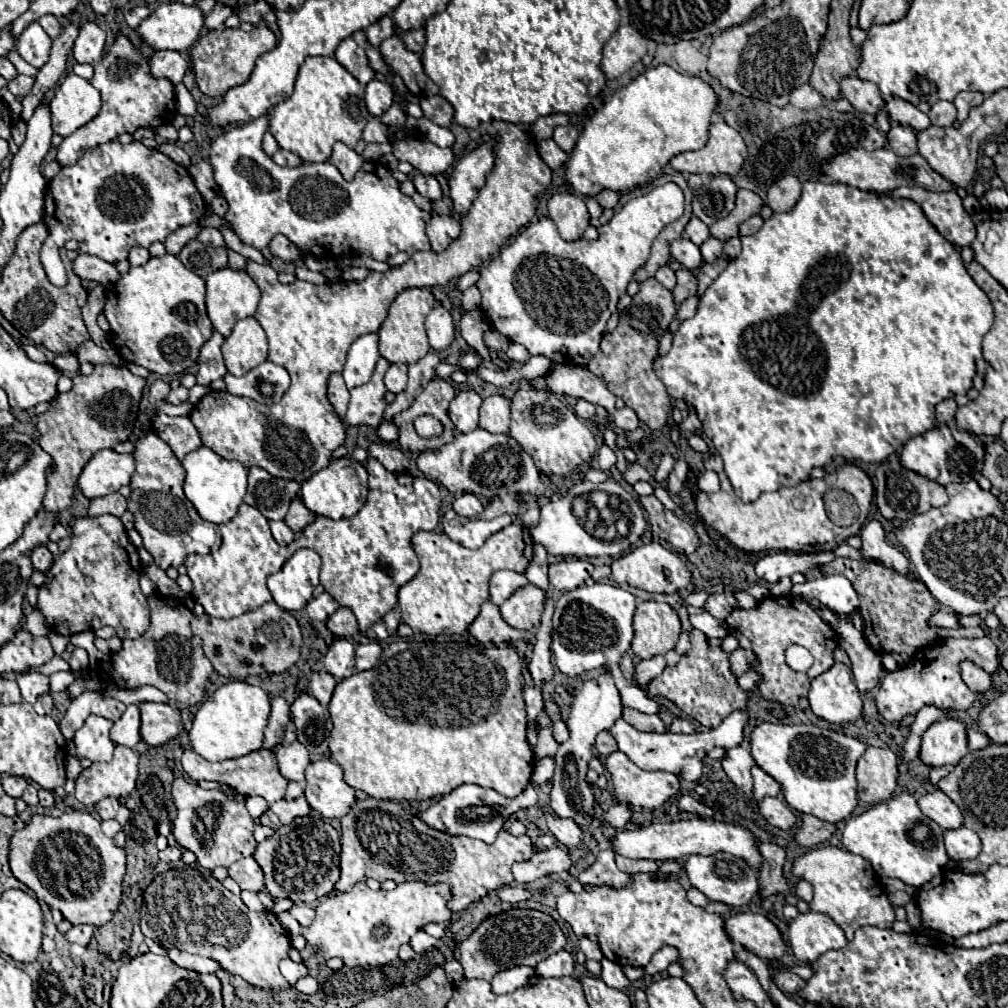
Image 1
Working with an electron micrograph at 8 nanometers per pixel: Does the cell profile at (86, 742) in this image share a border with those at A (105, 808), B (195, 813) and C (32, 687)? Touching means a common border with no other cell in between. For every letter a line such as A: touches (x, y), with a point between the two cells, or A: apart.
A: apart
B: apart
C: apart

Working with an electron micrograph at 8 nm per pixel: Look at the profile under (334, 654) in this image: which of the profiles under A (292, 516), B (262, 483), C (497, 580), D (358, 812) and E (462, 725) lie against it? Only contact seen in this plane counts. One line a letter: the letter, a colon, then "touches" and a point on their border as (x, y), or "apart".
A: apart
B: apart
C: apart
D: apart
E: touches (347, 677)

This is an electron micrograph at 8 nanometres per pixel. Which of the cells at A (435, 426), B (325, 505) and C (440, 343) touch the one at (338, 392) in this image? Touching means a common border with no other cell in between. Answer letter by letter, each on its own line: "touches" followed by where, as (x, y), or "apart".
A: apart
B: apart
C: apart

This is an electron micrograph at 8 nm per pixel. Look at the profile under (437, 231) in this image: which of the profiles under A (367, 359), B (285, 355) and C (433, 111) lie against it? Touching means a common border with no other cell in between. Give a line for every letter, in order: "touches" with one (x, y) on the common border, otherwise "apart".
A: apart
B: touches (451, 243)
C: apart

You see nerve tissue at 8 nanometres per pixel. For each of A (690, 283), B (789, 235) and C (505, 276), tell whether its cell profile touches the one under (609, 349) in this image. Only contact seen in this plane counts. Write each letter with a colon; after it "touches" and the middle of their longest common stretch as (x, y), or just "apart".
A: touches (673, 299)
B: touches (660, 379)
C: touches (596, 352)

